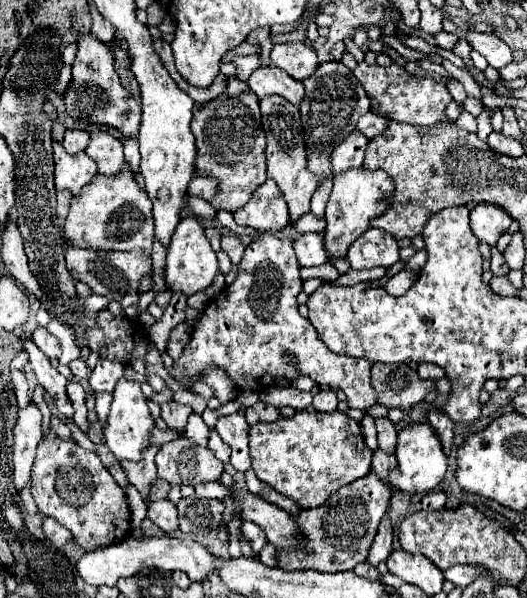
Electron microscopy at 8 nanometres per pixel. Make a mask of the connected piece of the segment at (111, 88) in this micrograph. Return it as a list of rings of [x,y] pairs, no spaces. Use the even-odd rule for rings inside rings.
[[[91,33],[79,35],[77,43],[77,55],[73,61],[71,71],[71,83],[67,85],[63,99],[65,99],[65,111],[71,119],[79,121],[81,127],[87,125],[107,125],[121,131],[123,137],[135,137],[137,127],[141,123],[141,105],[137,99],[131,97],[131,93],[121,85],[119,75],[113,67],[113,49],[103,47],[107,43],[93,41],[95,37]],[[81,45],[99,45],[99,47],[81,47]]]

